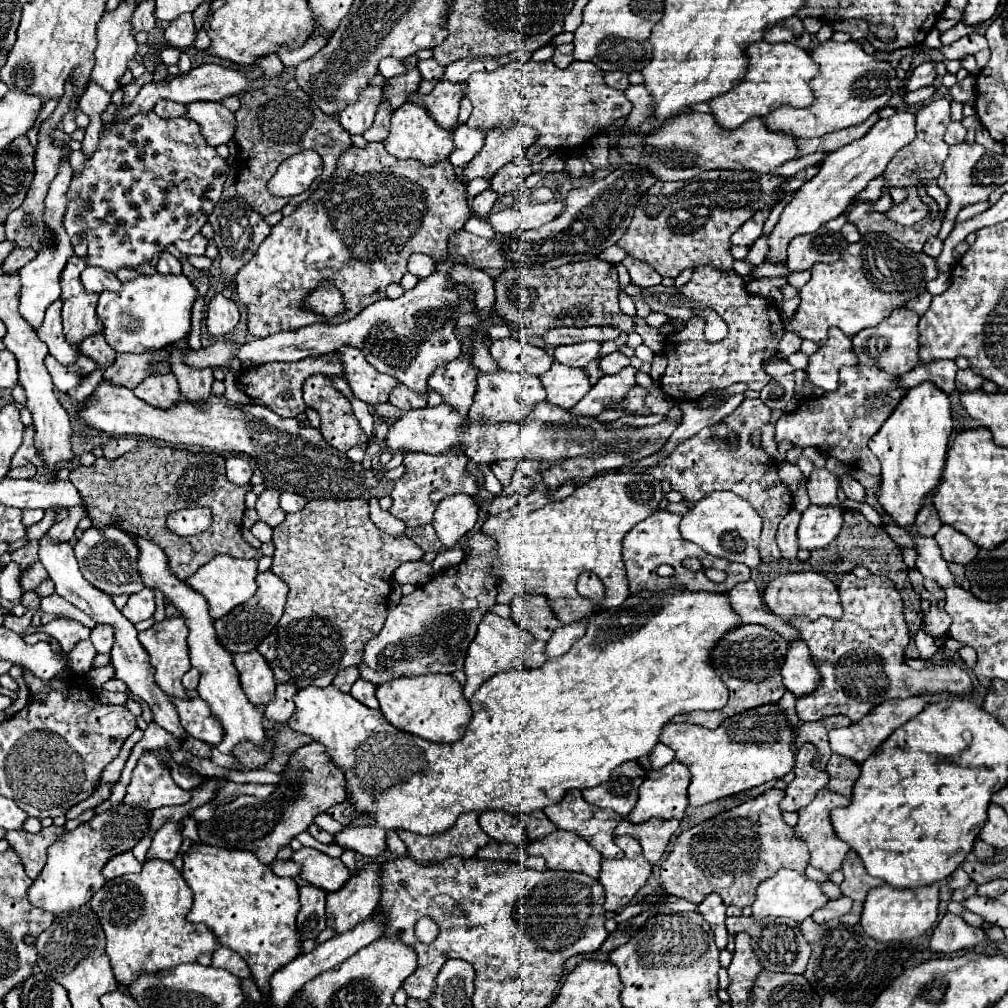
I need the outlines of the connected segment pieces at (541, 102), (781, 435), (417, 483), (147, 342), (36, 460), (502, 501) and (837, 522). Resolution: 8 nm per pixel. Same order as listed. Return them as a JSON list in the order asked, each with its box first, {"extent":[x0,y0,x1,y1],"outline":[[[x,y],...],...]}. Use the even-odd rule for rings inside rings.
[{"extent":[466,61,632,155],"outline":[[[510,61],[494,71],[472,73],[466,79],[466,97],[472,103],[472,115],[466,121],[472,129],[488,131],[496,123],[526,123],[534,127],[540,137],[538,143],[546,145],[558,155],[572,149],[582,149],[596,135],[598,127],[610,125],[620,117],[628,117],[632,103],[626,95],[602,79],[602,71],[594,63],[574,61],[566,69],[558,69],[552,61]]]},{"extent":[776,367,906,475],"outline":[[[844,367],[840,387],[834,393],[824,393],[822,397],[802,399],[794,413],[786,413],[776,423],[776,441],[792,441],[800,447],[816,447],[822,453],[836,457],[844,465],[854,465],[866,471],[868,475],[880,473],[878,459],[868,449],[868,439],[882,427],[882,423],[898,407],[906,389],[898,385],[900,379],[878,371],[878,367]],[[842,395],[846,399],[842,401]]]},{"extent":[392,451,478,527],"outline":[[[446,451],[442,455],[430,455],[424,452],[405,453],[406,473],[394,485],[392,515],[402,519],[408,527],[418,527],[432,521],[432,515],[444,497],[450,497],[454,493],[476,495],[478,483],[474,481],[474,477],[466,473],[467,463],[468,458],[462,455],[462,451]]]},{"extent":[96,275,198,353],"outline":[[[138,275],[122,283],[122,291],[102,291],[96,315],[104,325],[104,339],[116,353],[152,353],[178,343],[190,333],[190,313],[198,297],[190,279],[180,275]]]},{"extent":[12,427,42,467],"outline":[[[26,427],[24,431],[24,441],[20,445],[20,449],[16,451],[14,459],[12,459],[12,467],[20,467],[32,463],[36,467],[42,467],[42,457],[38,455],[38,447],[34,447],[34,427]]]},{"extent":[490,493,522,515],"outline":[[[512,493],[512,495],[498,495],[498,497],[492,501],[492,505],[490,505],[490,515],[498,515],[498,513],[502,513],[502,511],[510,509],[510,507],[512,507],[512,505],[516,505],[520,499],[522,499],[522,495],[520,495],[520,493]]]},{"extent":[798,505,842,549],"outline":[[[810,505],[802,513],[802,521],[798,527],[798,539],[802,549],[818,549],[826,547],[836,539],[842,529],[842,507],[816,507]]]}]

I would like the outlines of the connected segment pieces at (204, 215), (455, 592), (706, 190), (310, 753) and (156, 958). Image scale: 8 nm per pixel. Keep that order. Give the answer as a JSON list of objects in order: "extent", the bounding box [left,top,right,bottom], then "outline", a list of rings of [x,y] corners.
[{"extent":[64,111,228,271],"outline":[[[154,111],[138,113],[124,123],[104,129],[100,135],[100,149],[86,161],[84,171],[74,175],[68,191],[64,227],[70,235],[74,253],[82,257],[86,265],[108,271],[148,263],[174,241],[188,241],[204,227],[224,191],[228,169],[228,163],[216,149],[202,139],[198,123],[188,117],[160,119]]]},{"extent":[358,531,502,685],"outline":[[[474,531],[466,539],[466,549],[470,551],[458,565],[440,571],[412,595],[404,595],[398,607],[388,609],[384,629],[364,647],[364,659],[358,665],[362,679],[382,685],[398,677],[428,673],[452,675],[464,669],[466,649],[476,635],[476,627],[488,607],[496,603],[502,571],[498,547],[494,537]]]},{"extent":[618,171,784,277],"outline":[[[706,171],[688,181],[662,183],[656,181],[654,187],[638,199],[638,207],[628,231],[622,235],[618,245],[626,249],[628,255],[650,263],[662,277],[678,277],[684,269],[694,269],[698,265],[712,265],[718,269],[732,270],[734,257],[730,253],[730,237],[738,231],[758,209],[770,209],[772,195],[784,179],[758,175],[752,171]]]},{"extent":[198,743,346,865],"outline":[[[310,743],[300,747],[288,761],[282,777],[290,781],[298,781],[302,789],[278,785],[278,789],[268,799],[240,795],[232,803],[218,807],[214,817],[202,821],[198,827],[200,843],[224,847],[224,849],[242,849],[252,851],[260,863],[270,865],[276,859],[280,847],[288,845],[292,837],[306,831],[306,827],[314,821],[318,813],[324,813],[328,807],[346,801],[346,777],[344,771],[338,769],[332,759],[326,755],[326,749],[320,743]]]},{"extent":[90,859,216,987],"outline":[[[148,859],[140,873],[106,881],[106,885],[94,893],[90,905],[100,917],[106,936],[106,953],[122,987],[130,985],[140,973],[196,961],[196,957],[212,953],[216,947],[216,939],[206,925],[186,921],[192,907],[192,891],[170,861]]]}]

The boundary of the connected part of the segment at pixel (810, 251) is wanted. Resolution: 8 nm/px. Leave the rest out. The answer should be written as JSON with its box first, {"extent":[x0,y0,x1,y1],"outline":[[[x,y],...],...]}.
{"extent":[786,227,848,273],"outline":[[[824,227],[814,233],[798,235],[788,247],[786,269],[788,273],[794,273],[812,269],[812,265],[816,263],[834,263],[836,259],[840,259],[846,247],[848,241],[842,237],[842,233],[832,233]]]}

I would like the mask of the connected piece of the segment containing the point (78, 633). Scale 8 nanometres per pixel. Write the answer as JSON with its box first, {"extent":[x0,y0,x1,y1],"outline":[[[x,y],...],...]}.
{"extent":[26,619,90,655],"outline":[[[54,619],[54,621],[46,623],[46,625],[40,625],[38,629],[30,625],[26,629],[26,635],[30,635],[30,633],[46,633],[46,635],[54,637],[62,645],[62,653],[64,655],[68,655],[74,649],[74,639],[82,641],[82,639],[90,637],[90,629],[88,627],[84,627],[78,621],[68,621],[68,619]]]}

